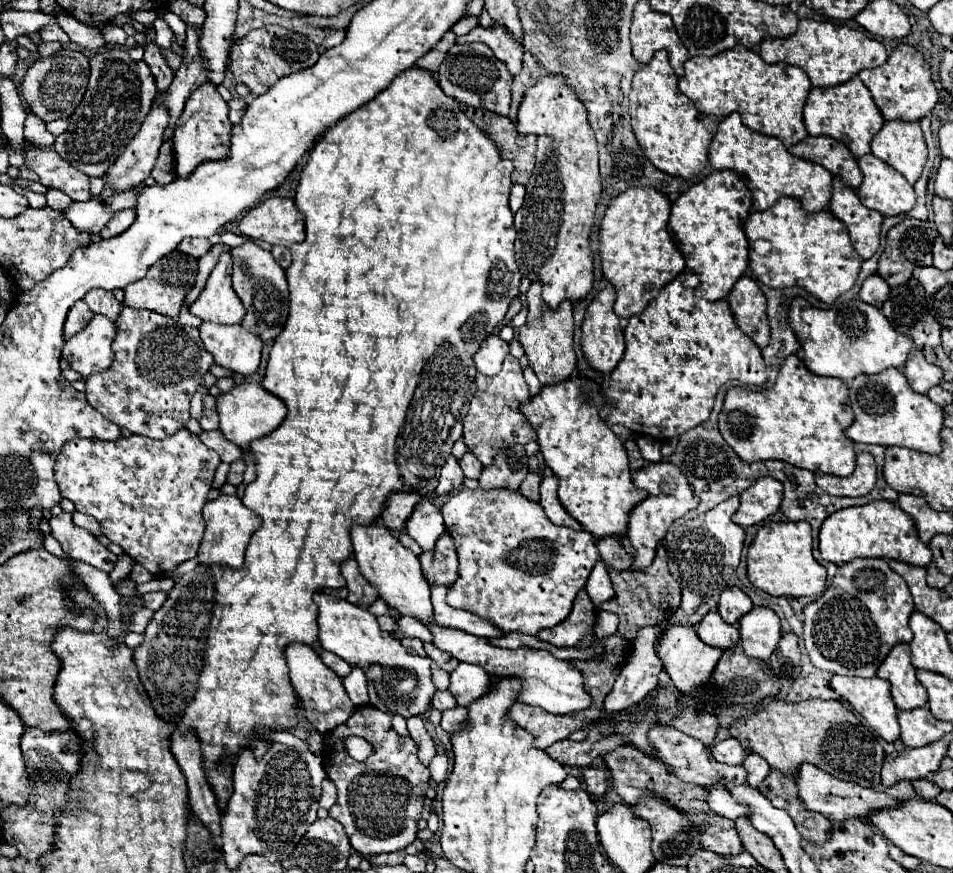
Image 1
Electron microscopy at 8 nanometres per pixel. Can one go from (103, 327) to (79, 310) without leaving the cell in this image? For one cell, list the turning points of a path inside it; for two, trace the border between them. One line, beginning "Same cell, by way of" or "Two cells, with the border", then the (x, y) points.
Two cells, with the border (65, 340), (71, 339), (84, 329), (95, 314)

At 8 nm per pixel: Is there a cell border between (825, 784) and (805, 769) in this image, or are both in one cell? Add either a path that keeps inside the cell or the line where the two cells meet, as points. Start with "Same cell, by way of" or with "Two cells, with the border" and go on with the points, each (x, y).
Same cell, by way of (813, 781)

